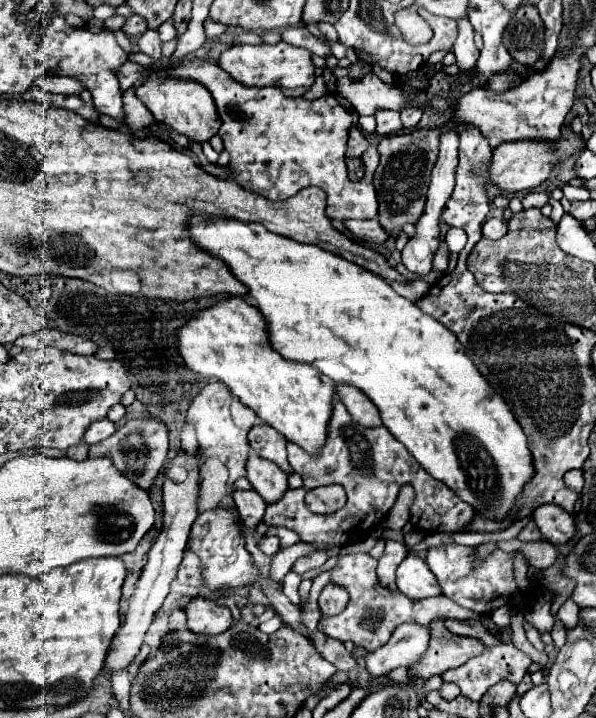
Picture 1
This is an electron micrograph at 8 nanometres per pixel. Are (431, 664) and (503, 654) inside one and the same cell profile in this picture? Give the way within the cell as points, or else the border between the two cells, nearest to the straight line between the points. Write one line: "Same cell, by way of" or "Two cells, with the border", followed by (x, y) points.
Two cells, with the border (441, 675), (449, 669), (461, 667), (466, 661), (480, 656), (488, 650), (488, 646), (478, 638), (450, 633), (447, 630), (446, 619)

